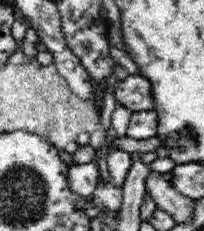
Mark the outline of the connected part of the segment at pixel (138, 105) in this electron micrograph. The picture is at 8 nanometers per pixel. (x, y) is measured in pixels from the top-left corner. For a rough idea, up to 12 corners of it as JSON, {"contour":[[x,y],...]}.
{"contour":[[139,73],[118,80],[116,101],[132,112],[153,109],[151,83]]}

